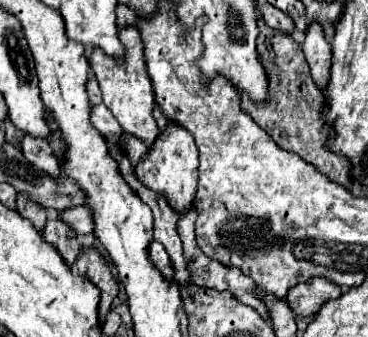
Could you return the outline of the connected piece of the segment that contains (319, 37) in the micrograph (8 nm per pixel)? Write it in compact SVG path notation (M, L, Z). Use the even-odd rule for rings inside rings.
M318 23L308 25L308 31L302 41L302 51L310 65L310 73L316 87L326 93L326 83L330 81L332 49L330 49L330 43L324 39L324 31Z

